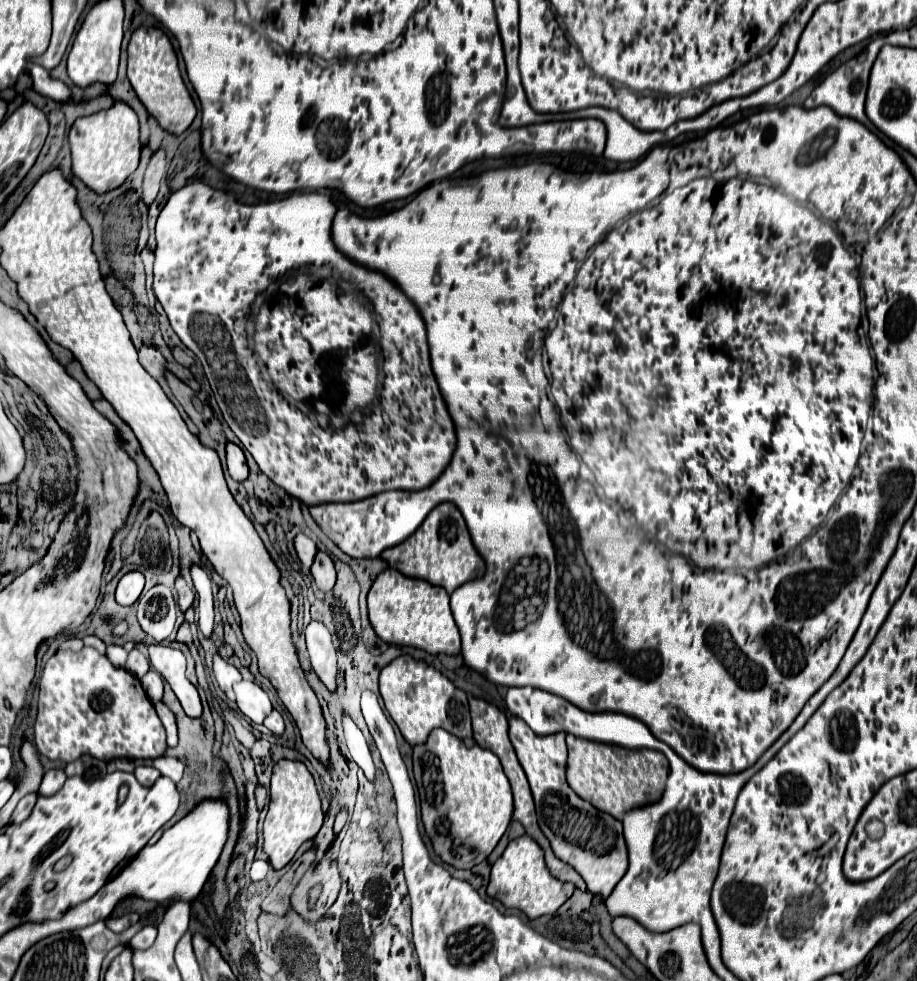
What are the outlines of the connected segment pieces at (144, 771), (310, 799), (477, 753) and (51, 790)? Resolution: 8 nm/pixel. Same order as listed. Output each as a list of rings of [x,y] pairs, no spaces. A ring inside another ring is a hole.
[[[137,766],[133,774],[135,774],[135,778],[139,780],[139,784],[143,784],[143,786],[155,784],[155,780],[161,776],[161,774],[155,772],[155,768],[151,768],[151,766]]]
[[[279,760],[273,766],[271,802],[263,824],[263,852],[269,856],[269,864],[275,870],[281,870],[287,862],[291,862],[291,858],[295,856],[297,848],[303,842],[317,836],[321,824],[323,824],[321,800],[307,766],[295,760]]]
[[[435,728],[427,742],[415,746],[415,752],[433,752],[439,758],[439,784],[429,778],[415,778],[421,792],[421,818],[435,854],[455,868],[473,868],[487,860],[513,816],[513,795],[501,762],[489,750],[467,746],[443,728]],[[441,786],[439,790],[425,790]]]
[[[51,768],[51,770],[47,770],[45,776],[43,776],[39,794],[43,794],[43,796],[51,796],[51,794],[55,794],[55,792],[63,786],[65,780],[67,780],[67,776],[65,776],[65,772],[63,772],[61,768]]]

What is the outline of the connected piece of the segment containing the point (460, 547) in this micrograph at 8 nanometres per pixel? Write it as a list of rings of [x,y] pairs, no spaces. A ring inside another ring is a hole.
[[[443,502],[433,508],[433,512],[423,520],[415,534],[411,534],[405,542],[387,548],[381,558],[387,560],[389,566],[397,568],[401,574],[409,578],[421,578],[435,586],[445,588],[449,594],[457,590],[461,584],[471,580],[471,570],[467,570],[467,556],[471,552],[471,536],[467,524],[453,502]]]

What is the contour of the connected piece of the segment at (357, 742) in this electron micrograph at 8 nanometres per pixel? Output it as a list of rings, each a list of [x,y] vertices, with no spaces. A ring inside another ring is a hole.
[[[343,714],[343,730],[345,730],[345,740],[347,740],[347,746],[349,746],[349,752],[351,752],[353,760],[359,764],[359,768],[365,772],[365,776],[371,780],[375,776],[375,766],[373,766],[373,760],[371,760],[371,752],[369,752],[369,746],[365,742],[361,730],[349,718],[349,714]]]

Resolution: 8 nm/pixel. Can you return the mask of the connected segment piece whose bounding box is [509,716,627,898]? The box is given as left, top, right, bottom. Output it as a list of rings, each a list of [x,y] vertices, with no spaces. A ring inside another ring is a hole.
[[[511,716],[509,740],[527,774],[537,806],[539,828],[551,842],[555,856],[573,866],[583,876],[583,880],[587,882],[587,890],[591,894],[607,898],[627,870],[627,848],[623,840],[621,822],[611,814],[603,814],[591,806],[591,826],[589,826],[589,802],[579,798],[565,780],[565,762],[567,762],[565,732],[537,736],[521,718]]]

